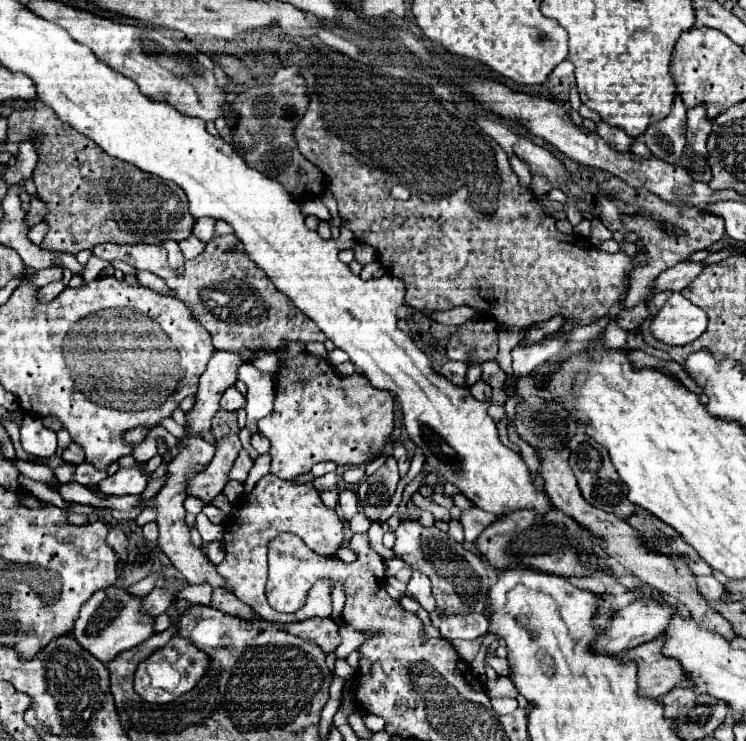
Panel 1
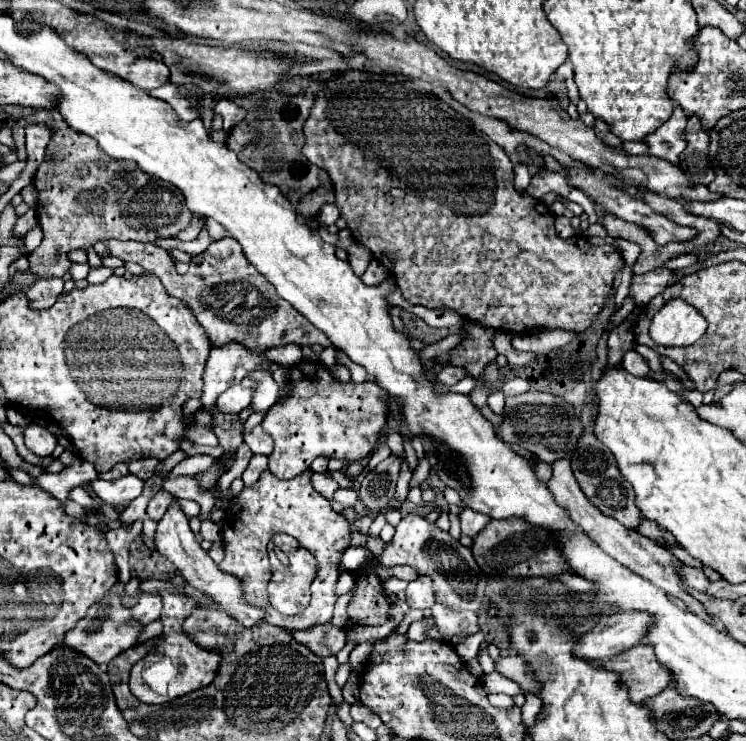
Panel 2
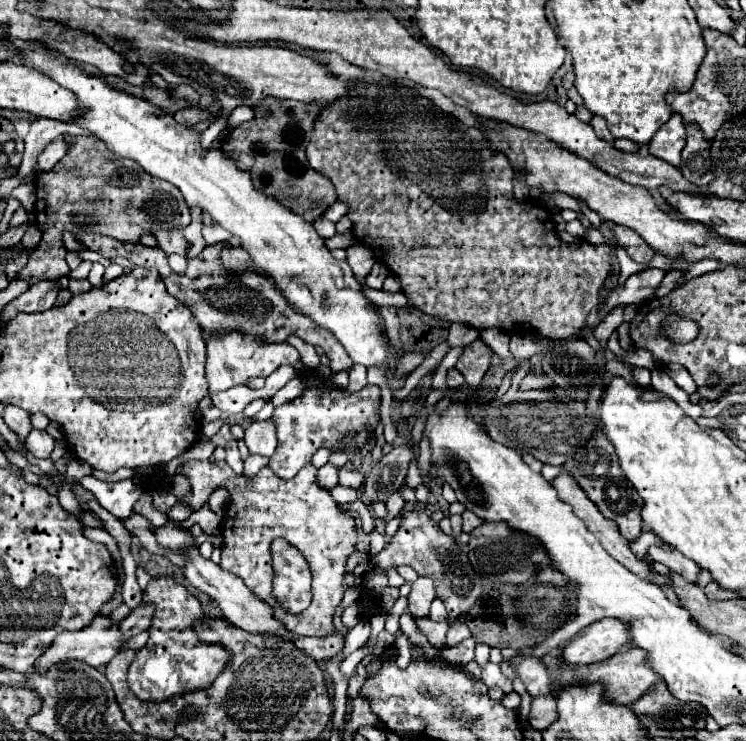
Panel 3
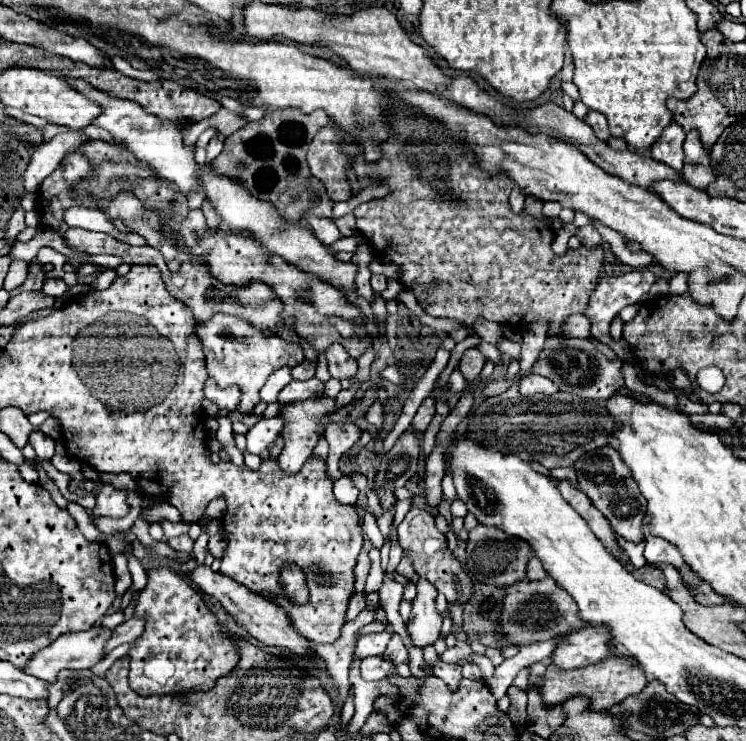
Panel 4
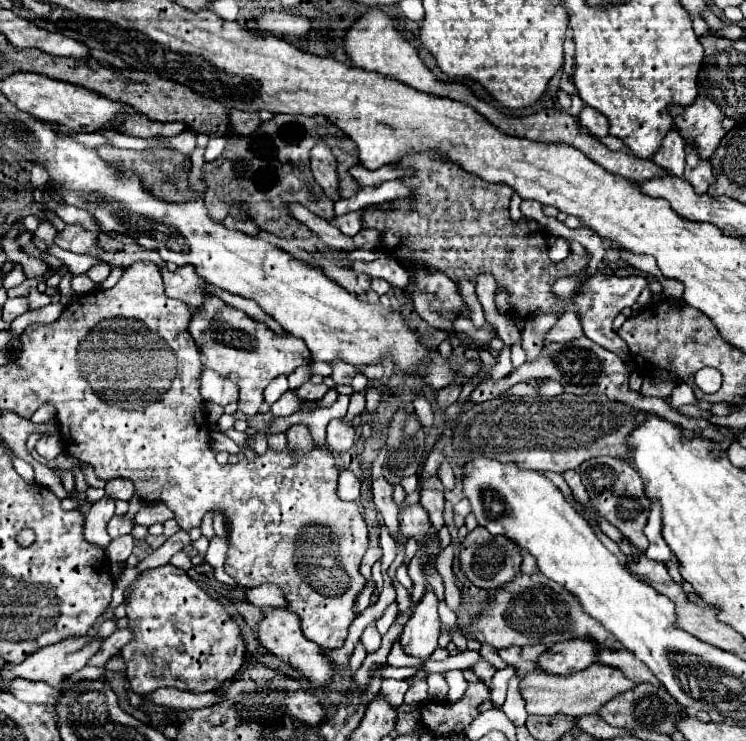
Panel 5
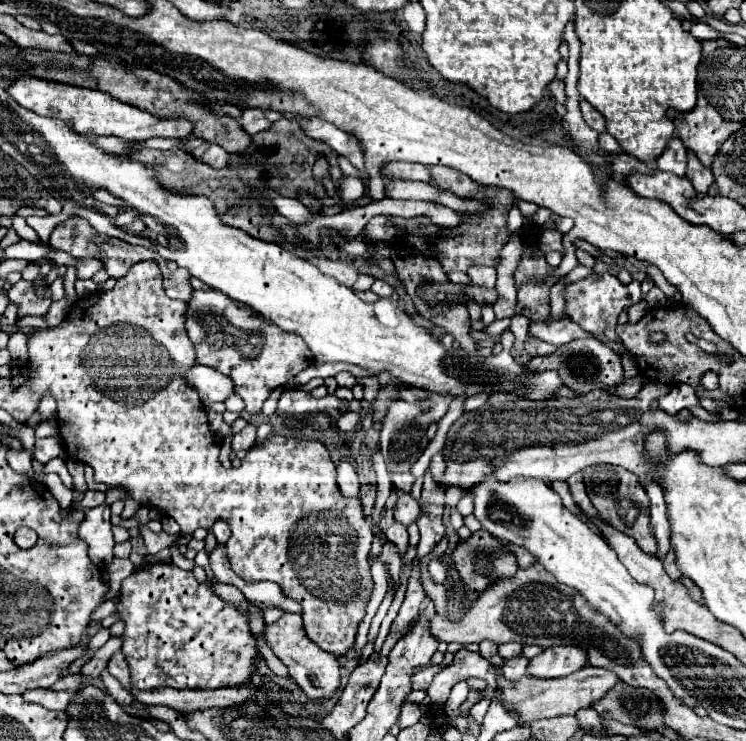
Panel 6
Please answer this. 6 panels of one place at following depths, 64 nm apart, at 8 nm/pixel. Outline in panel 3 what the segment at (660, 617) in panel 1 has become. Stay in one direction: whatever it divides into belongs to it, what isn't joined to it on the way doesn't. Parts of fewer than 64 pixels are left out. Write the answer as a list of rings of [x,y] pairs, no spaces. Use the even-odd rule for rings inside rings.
[[[620,618],[598,620],[564,646],[562,658],[572,666],[602,662],[630,644],[628,628],[628,622],[622,622]]]

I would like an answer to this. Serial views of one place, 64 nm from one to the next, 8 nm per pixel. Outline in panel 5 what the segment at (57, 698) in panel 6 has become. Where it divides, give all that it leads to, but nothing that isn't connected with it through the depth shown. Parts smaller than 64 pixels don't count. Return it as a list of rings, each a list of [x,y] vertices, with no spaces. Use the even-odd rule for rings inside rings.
[[[12,678],[10,688],[6,692],[22,702],[38,702],[38,704],[44,702],[56,704],[56,694],[60,694],[58,688],[52,688],[46,682],[32,682],[26,678]]]

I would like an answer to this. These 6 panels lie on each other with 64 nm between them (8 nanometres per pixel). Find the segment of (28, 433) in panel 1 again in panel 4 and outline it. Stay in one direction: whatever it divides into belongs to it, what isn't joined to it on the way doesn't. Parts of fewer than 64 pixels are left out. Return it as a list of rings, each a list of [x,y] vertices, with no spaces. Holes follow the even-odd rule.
[[[40,430],[32,432],[28,442],[32,444],[32,448],[36,450],[36,456],[40,460],[50,460],[54,456],[54,440],[50,436],[46,436],[44,432],[40,432]]]

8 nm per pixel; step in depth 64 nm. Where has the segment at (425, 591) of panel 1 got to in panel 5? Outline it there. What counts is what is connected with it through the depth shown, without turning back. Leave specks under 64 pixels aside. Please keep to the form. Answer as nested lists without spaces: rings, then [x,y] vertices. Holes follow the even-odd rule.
[[[426,584],[422,600],[414,606],[410,620],[404,624],[400,642],[404,650],[420,660],[426,660],[438,646],[440,636],[440,618],[438,618],[438,598],[432,586]]]

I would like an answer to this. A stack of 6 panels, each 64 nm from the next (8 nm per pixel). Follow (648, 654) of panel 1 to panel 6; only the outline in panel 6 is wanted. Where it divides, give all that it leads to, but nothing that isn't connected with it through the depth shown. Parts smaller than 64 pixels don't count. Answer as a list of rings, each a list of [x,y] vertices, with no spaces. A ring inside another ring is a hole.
[[[586,666],[578,670],[576,674],[564,676],[564,678],[532,678],[532,676],[522,676],[518,682],[508,682],[502,672],[496,668],[498,674],[498,688],[502,688],[504,694],[504,706],[514,706],[522,722],[532,722],[540,718],[554,718],[554,716],[574,716],[580,708],[592,708],[594,702],[604,698],[618,682],[622,682],[612,670],[598,668],[598,666]]]

